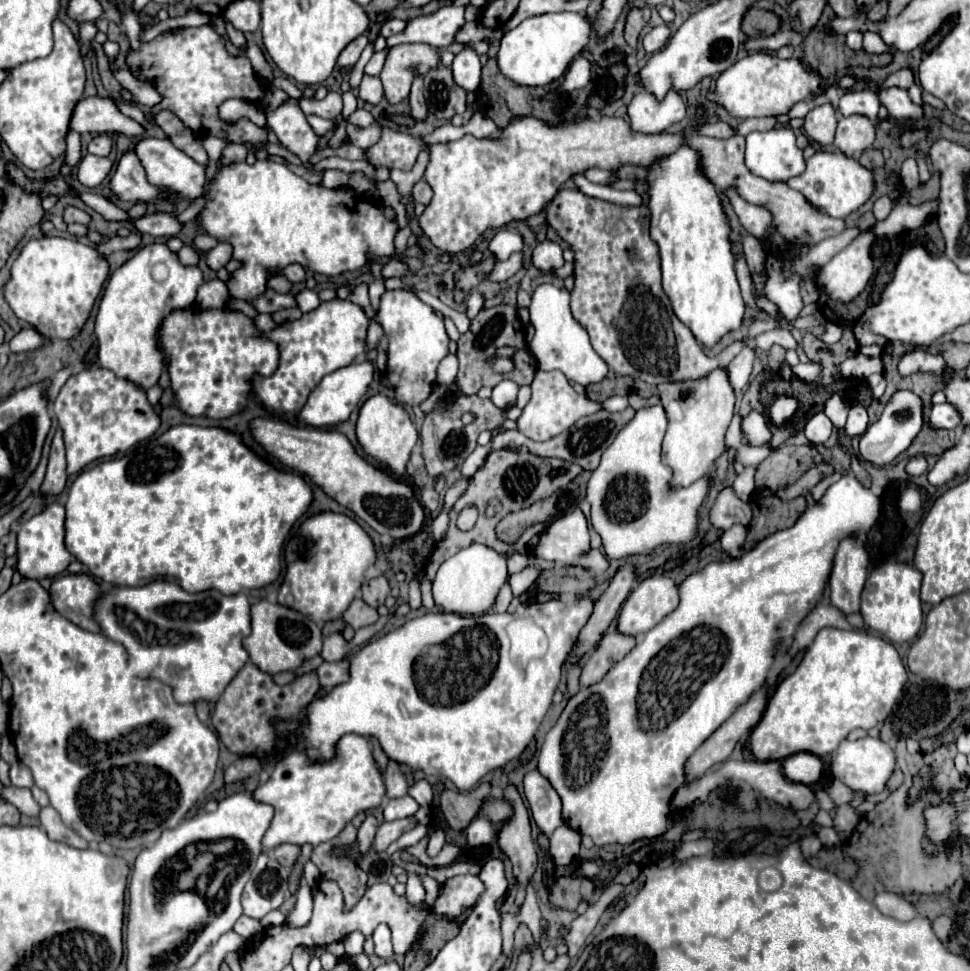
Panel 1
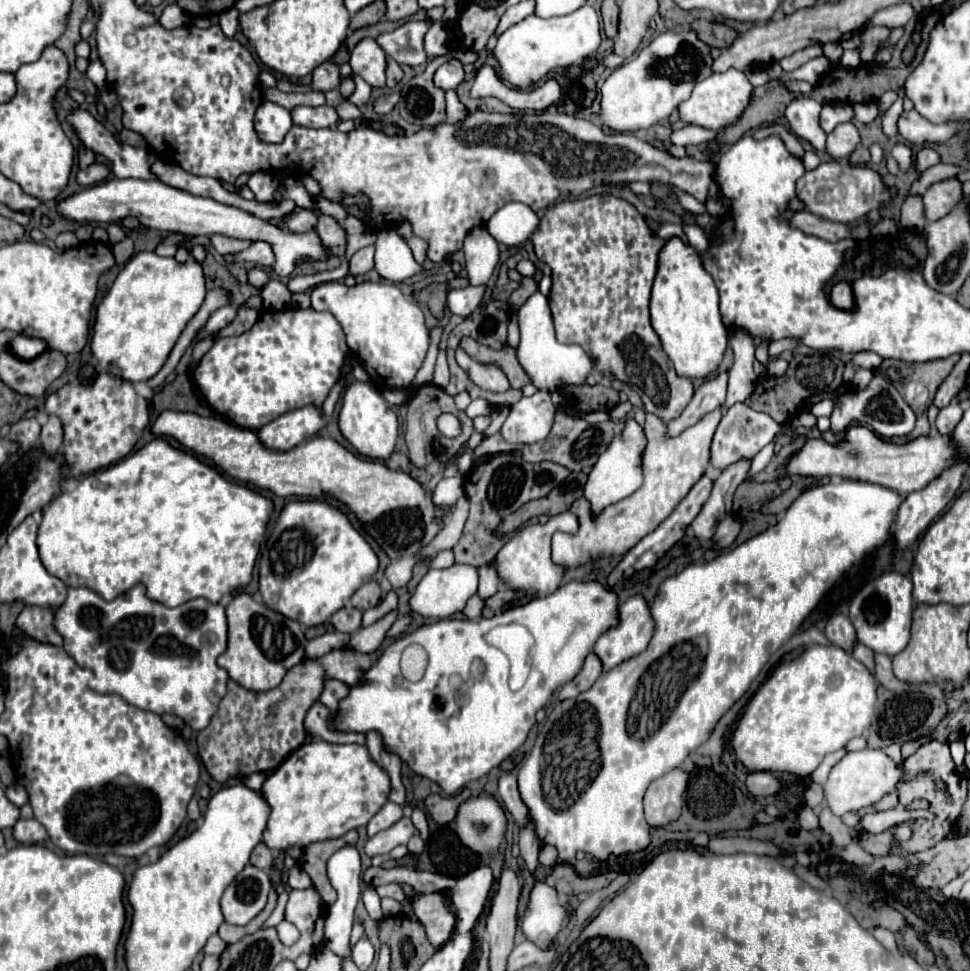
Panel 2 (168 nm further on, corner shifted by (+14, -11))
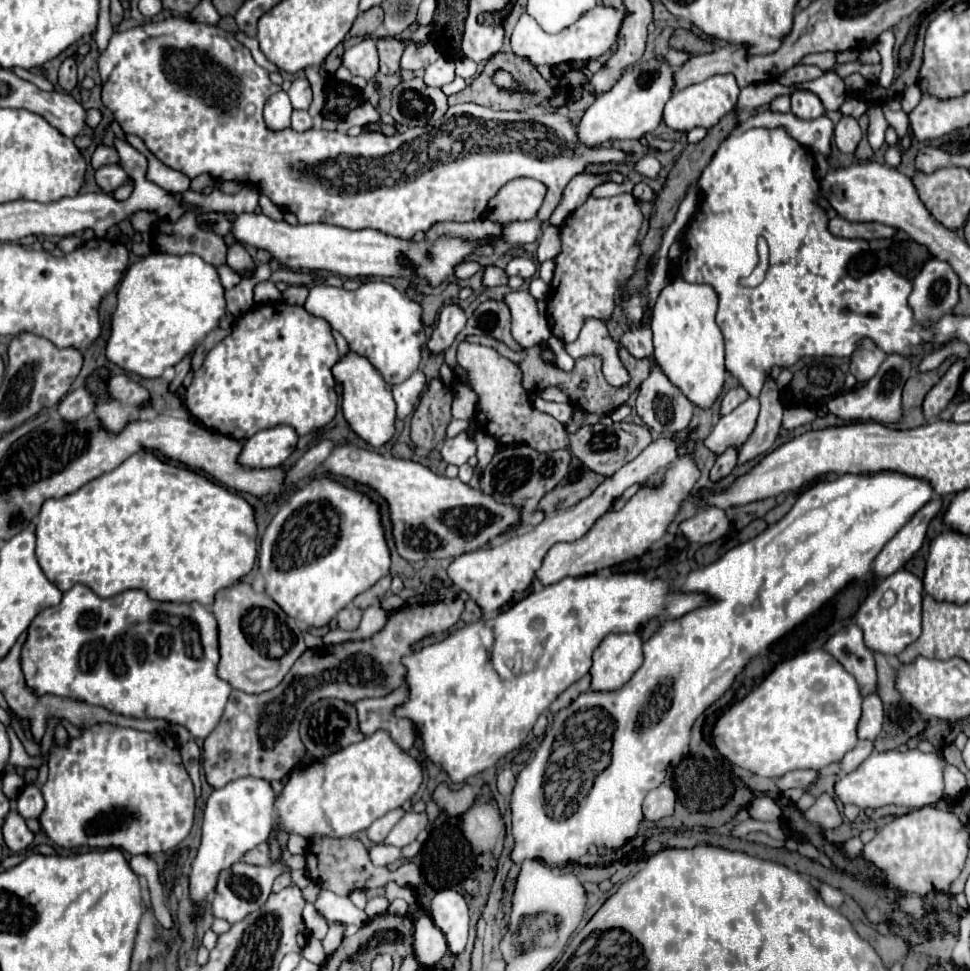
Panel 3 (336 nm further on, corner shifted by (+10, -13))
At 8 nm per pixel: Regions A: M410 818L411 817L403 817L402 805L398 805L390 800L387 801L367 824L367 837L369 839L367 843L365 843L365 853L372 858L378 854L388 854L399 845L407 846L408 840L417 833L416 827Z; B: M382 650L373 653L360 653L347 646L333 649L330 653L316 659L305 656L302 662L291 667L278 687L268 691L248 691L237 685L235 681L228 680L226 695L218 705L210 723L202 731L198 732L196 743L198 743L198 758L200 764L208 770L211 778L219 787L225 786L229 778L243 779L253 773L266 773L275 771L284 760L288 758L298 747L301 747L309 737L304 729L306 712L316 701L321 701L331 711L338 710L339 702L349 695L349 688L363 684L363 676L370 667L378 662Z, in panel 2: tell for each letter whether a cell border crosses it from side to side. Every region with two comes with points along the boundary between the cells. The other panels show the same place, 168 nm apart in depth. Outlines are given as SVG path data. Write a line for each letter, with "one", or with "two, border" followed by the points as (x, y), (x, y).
A: two, border (402, 815), (385, 829), (380, 830), (369, 838)
B: two, border (349, 687), (339, 679), (329, 678), (322, 687), (319, 699)

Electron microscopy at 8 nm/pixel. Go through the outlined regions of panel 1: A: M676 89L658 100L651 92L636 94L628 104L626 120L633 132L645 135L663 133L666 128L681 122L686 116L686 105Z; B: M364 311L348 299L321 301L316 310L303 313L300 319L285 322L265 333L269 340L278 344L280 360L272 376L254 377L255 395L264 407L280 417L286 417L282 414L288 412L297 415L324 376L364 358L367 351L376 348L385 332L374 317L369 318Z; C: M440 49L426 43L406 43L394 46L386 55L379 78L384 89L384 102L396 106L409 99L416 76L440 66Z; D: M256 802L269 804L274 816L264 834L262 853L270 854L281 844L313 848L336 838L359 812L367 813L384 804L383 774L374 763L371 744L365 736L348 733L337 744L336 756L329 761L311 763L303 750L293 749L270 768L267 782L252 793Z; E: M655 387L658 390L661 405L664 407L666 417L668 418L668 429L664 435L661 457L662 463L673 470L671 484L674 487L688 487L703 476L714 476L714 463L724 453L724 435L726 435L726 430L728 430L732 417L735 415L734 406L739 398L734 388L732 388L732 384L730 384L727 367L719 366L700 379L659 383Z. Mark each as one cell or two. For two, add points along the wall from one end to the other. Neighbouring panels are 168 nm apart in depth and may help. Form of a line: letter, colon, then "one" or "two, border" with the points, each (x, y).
A: one
B: two, border (370, 318), (365, 331), (367, 350)
C: one
D: one
E: one

